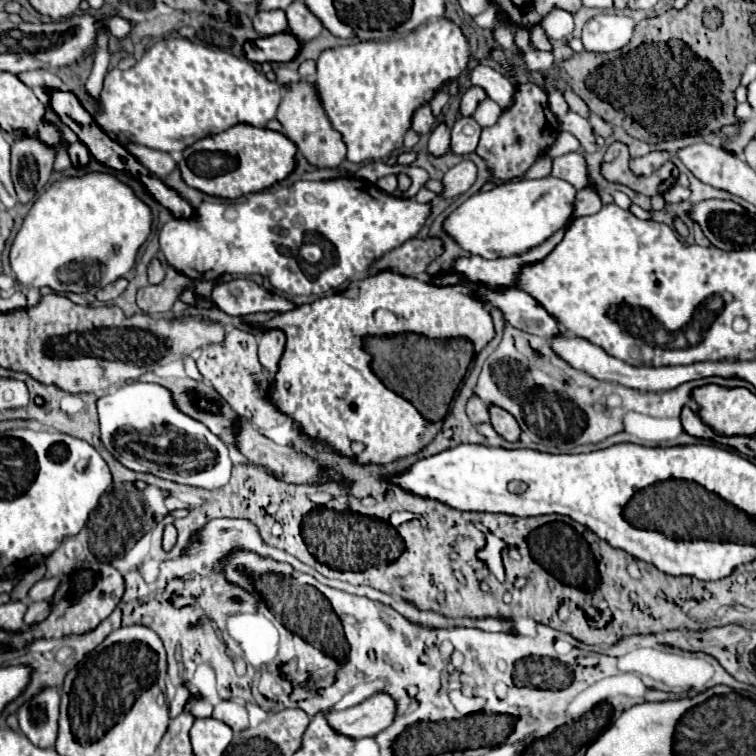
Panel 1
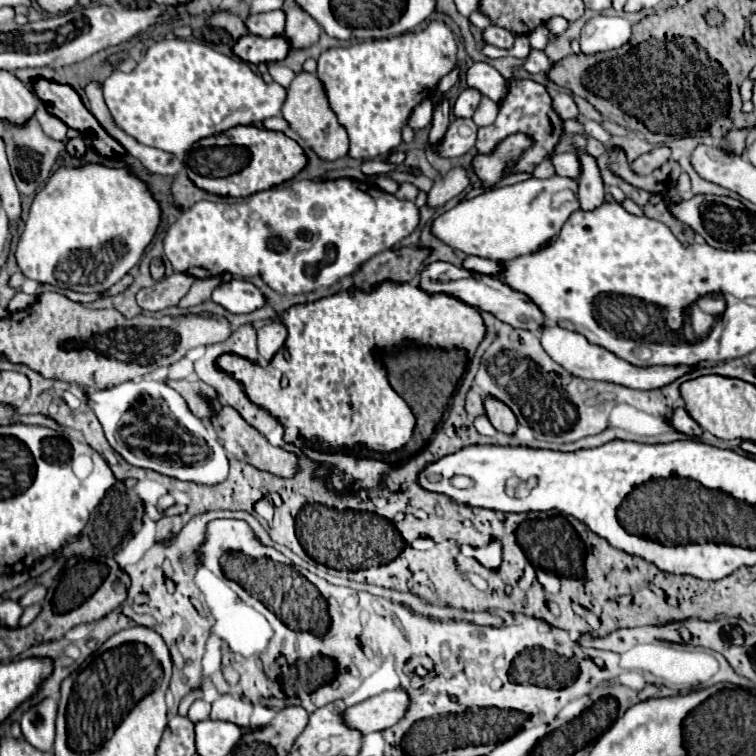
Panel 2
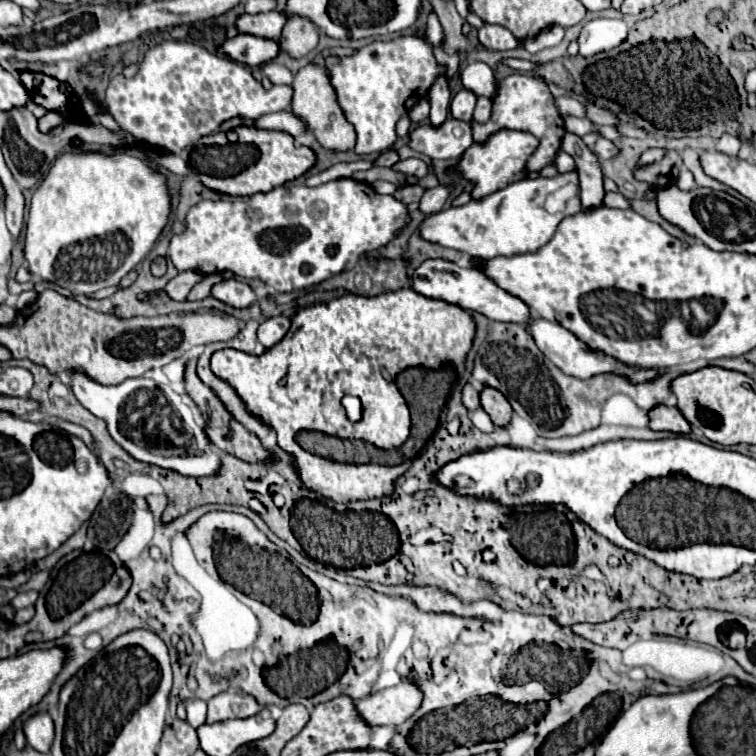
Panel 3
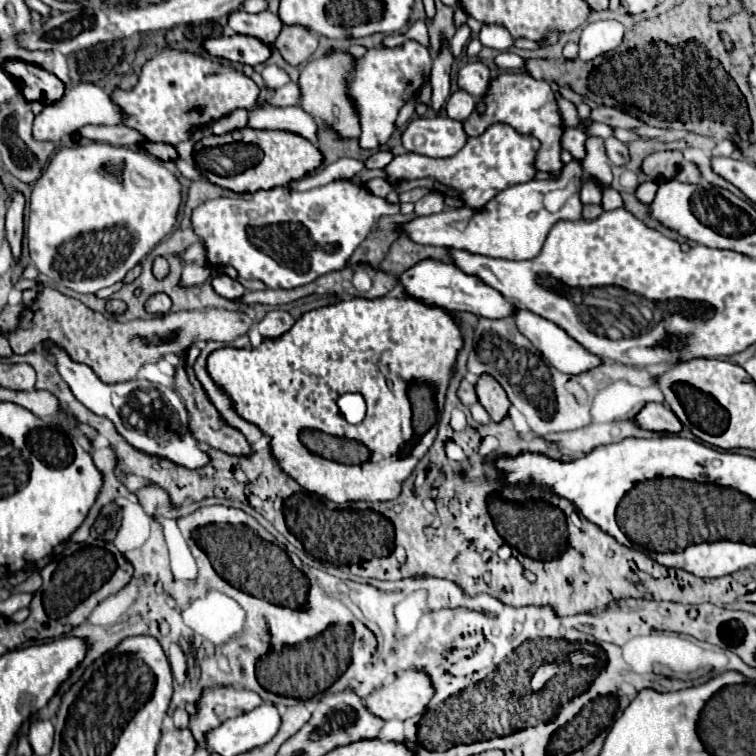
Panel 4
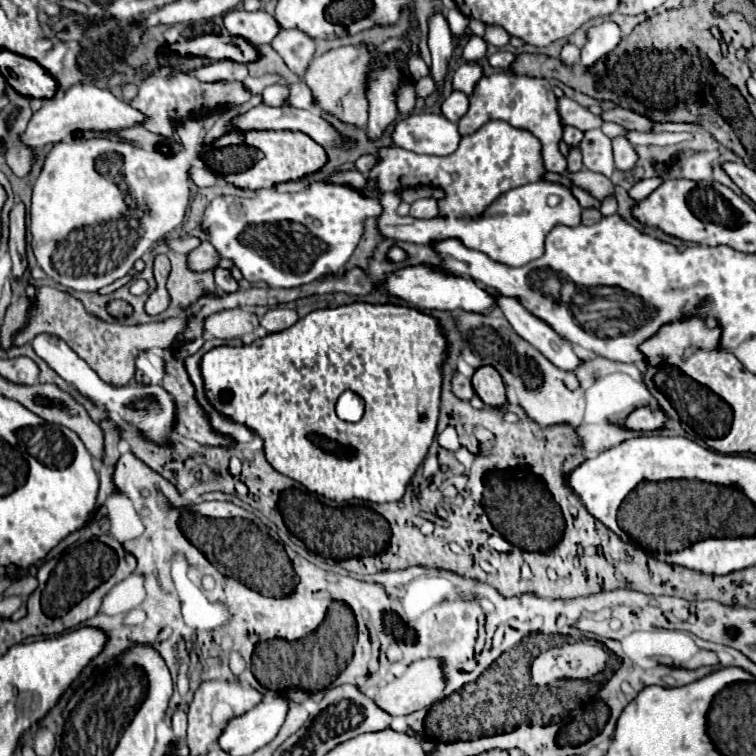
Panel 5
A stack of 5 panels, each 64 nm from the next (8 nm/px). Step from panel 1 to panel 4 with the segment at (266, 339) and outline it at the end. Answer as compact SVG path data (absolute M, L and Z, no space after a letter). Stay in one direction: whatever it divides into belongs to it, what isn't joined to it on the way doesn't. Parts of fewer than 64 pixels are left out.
M272 310L264 316L264 320L258 324L258 330L262 334L262 338L280 338L284 332L288 332L294 324L294 318L288 312L282 310Z

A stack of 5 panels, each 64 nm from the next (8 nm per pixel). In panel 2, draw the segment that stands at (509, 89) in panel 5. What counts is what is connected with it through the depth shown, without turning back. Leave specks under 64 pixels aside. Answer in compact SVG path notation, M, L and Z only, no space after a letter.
M514 80L514 82L510 82L510 92L500 102L500 112L498 112L496 122L492 126L486 126L486 128L478 130L476 152L478 154L492 154L494 148L504 138L508 138L516 132L528 134L534 144L528 150L524 150L524 154L512 166L504 168L504 176L516 174L516 172L532 172L532 168L536 164L540 164L546 156L550 156L550 152L554 150L554 146L560 142L560 136L562 136L562 120L552 110L552 100L550 100L546 88L538 82L534 82L534 80Z

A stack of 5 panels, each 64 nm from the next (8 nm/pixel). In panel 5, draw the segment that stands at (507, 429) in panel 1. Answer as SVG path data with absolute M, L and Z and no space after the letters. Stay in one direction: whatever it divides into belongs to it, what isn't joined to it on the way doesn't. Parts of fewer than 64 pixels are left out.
M482 366L474 372L474 378L472 378L472 384L474 384L474 390L476 394L480 396L480 400L488 406L488 408L504 408L508 402L506 402L506 386L500 378L500 374L492 368L492 366Z

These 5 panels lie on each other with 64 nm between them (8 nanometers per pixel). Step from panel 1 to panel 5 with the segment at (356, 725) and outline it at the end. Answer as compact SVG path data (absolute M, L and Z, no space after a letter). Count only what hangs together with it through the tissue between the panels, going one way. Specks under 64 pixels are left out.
M426 658L408 666L394 682L382 686L372 698L376 706L392 716L408 716L432 706L444 690L444 678L438 660Z

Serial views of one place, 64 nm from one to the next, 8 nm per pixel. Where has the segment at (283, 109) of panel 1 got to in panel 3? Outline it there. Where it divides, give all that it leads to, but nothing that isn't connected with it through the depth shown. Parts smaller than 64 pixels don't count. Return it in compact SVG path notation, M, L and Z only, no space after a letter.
M308 64L304 66L296 76L294 76L294 82L292 82L292 104L290 104L290 110L292 114L296 114L306 126L308 126L308 132L330 152L346 152L346 150L352 150L354 144L356 144L356 132L352 128L350 122L346 122L338 102L336 102L336 94L334 94L334 88L330 86L328 82L328 76L326 76L326 70L322 64Z

